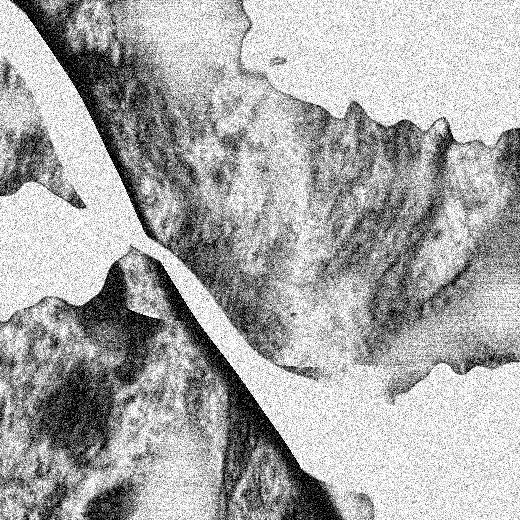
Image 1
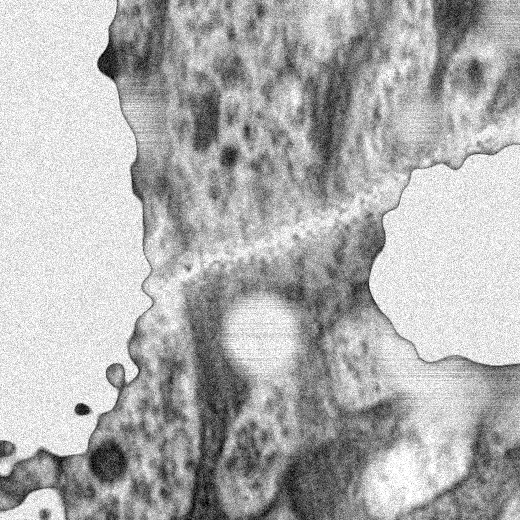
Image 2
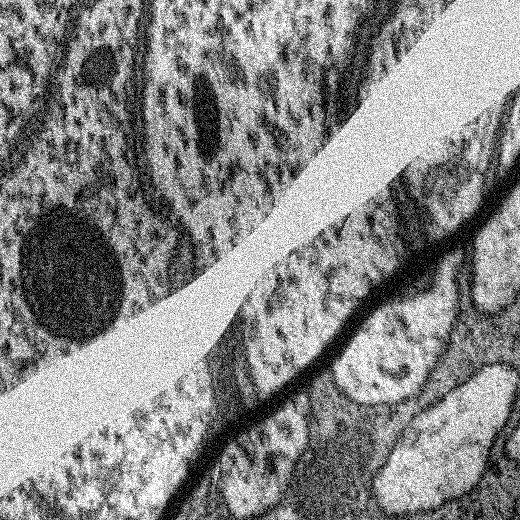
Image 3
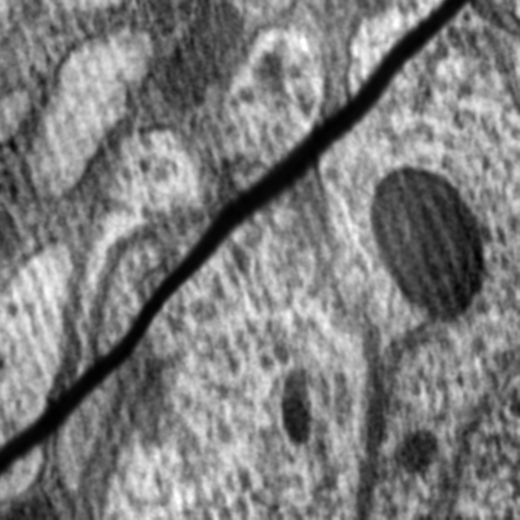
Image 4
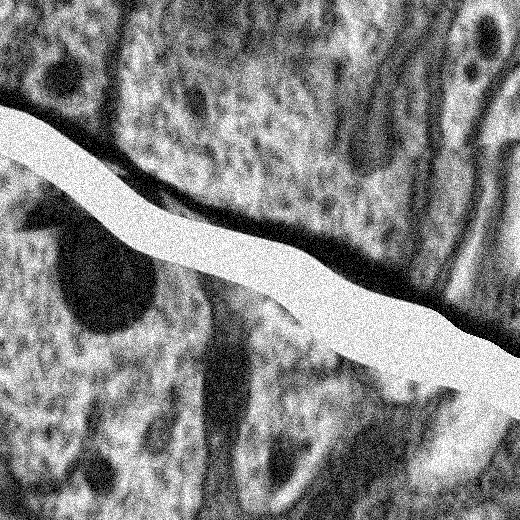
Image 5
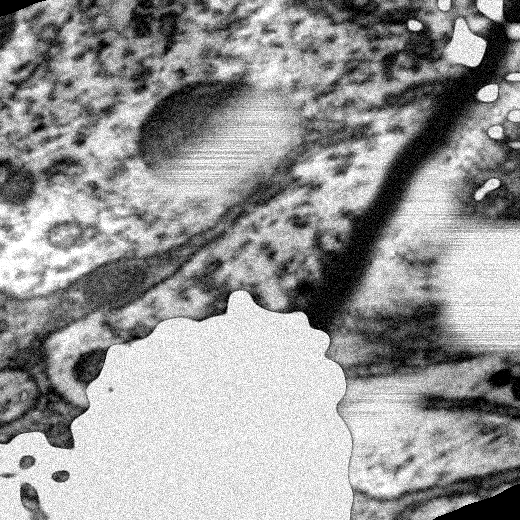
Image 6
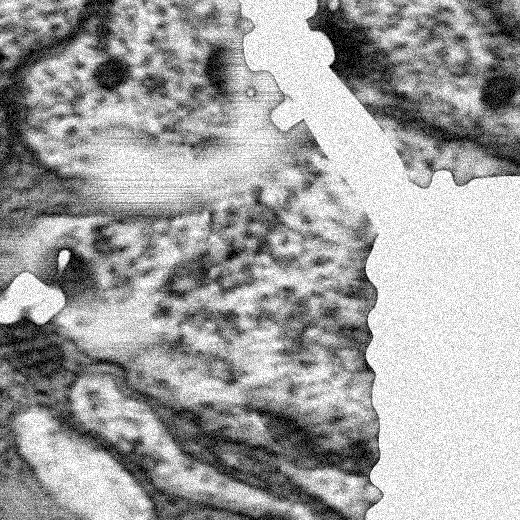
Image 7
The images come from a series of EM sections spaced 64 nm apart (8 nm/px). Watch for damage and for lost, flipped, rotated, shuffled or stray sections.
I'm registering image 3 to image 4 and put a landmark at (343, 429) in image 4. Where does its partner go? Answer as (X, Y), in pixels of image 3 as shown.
(161, 91)

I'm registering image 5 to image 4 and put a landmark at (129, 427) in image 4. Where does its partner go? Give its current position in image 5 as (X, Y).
(360, 76)

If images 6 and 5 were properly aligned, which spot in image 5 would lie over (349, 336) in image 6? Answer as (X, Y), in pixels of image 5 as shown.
(452, 167)

